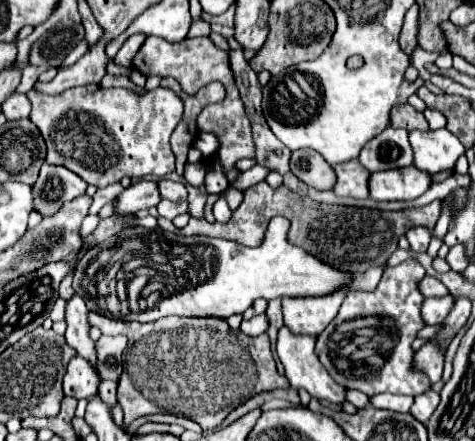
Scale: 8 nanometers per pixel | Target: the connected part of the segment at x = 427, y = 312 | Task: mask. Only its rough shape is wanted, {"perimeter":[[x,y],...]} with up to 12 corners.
{"perimeter":[[453,296],[427,298],[421,318],[427,326],[441,324],[453,308]]}

